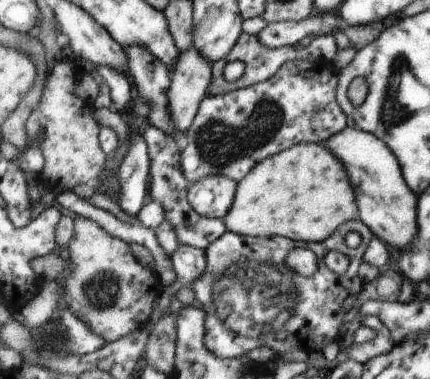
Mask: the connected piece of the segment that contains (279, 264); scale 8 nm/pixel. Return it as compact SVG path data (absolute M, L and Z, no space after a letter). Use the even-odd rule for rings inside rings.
M359 220L346 222L322 242L305 245L282 236L252 237L225 230L203 250L206 268L187 286L194 292L195 304L205 311L205 346L218 358L234 358L259 345L279 355L292 348L300 348L306 353L318 352L328 342L337 341L344 314L359 305L362 282L357 270L372 237L368 227ZM349 232L356 232L360 238L361 243L356 248L344 244ZM303 245L319 259L318 270L308 278L291 273L284 258L286 252ZM330 248L339 249L349 258L342 274L334 274L322 262Z

